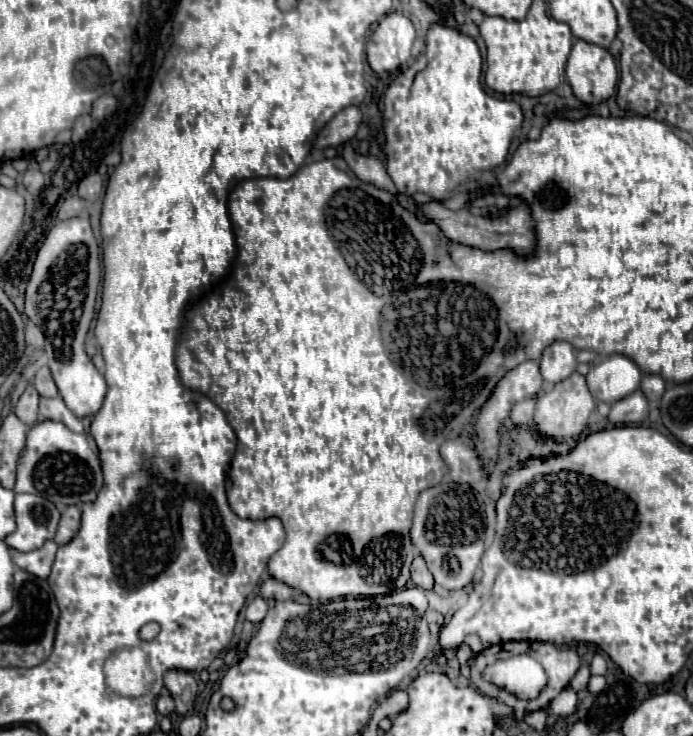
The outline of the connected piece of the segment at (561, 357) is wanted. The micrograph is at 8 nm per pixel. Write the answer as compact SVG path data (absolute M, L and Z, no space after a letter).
M554 341L544 349L538 363L546 383L560 383L576 371L576 349L568 341Z

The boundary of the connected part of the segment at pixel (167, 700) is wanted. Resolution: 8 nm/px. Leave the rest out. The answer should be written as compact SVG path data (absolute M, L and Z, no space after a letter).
M162 693L156 701L156 707L158 707L160 715L170 715L174 711L174 699L168 693Z

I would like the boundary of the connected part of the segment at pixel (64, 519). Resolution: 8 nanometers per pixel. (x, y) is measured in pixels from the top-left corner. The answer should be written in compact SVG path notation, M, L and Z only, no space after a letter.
M66 507L62 511L62 517L60 517L60 523L58 523L58 531L56 531L54 541L58 545L68 543L76 535L78 527L80 527L80 507Z

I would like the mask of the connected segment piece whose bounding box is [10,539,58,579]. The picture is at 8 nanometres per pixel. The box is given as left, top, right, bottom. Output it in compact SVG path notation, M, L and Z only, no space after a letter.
M50 539L40 549L36 549L36 551L30 551L30 553L10 551L10 553L12 553L12 561L20 569L24 569L24 571L28 571L28 573L32 573L32 575L36 575L40 579L46 579L50 575L52 563L54 563L56 549L58 549L58 545Z

